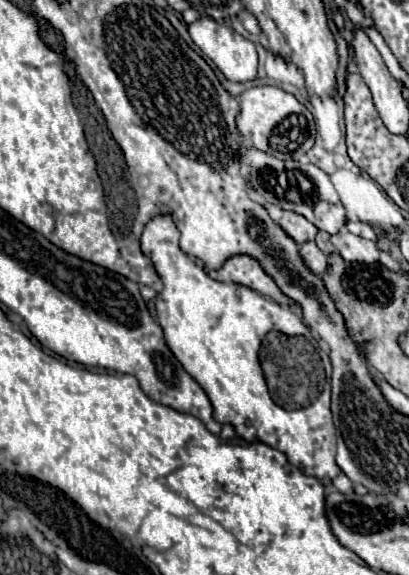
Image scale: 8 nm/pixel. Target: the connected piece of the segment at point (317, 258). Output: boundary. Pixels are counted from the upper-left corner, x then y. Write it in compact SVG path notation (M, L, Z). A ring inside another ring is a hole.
M315 242L301 244L299 254L301 254L305 266L307 266L315 276L319 276L319 274L325 272L325 268L327 268L327 256L315 246Z

